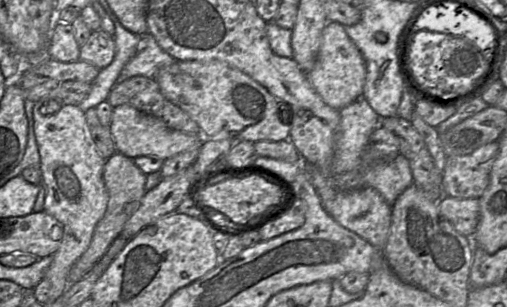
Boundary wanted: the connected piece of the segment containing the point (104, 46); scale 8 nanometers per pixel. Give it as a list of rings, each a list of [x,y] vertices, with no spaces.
[[[98,29],[92,31],[83,46],[80,47],[80,60],[86,61],[98,69],[108,66],[114,59],[114,37]]]

